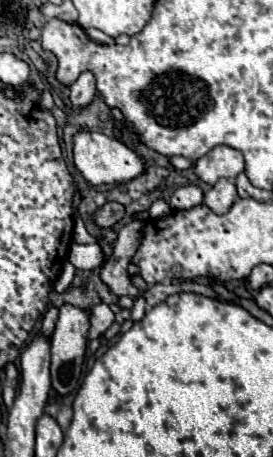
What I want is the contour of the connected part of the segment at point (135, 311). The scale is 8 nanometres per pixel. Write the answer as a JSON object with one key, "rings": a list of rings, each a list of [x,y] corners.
{"rings":[[[142,294],[134,298],[134,306],[132,306],[130,312],[132,312],[132,320],[134,322],[140,322],[144,318],[144,314],[146,314],[146,300],[144,300]]]}

